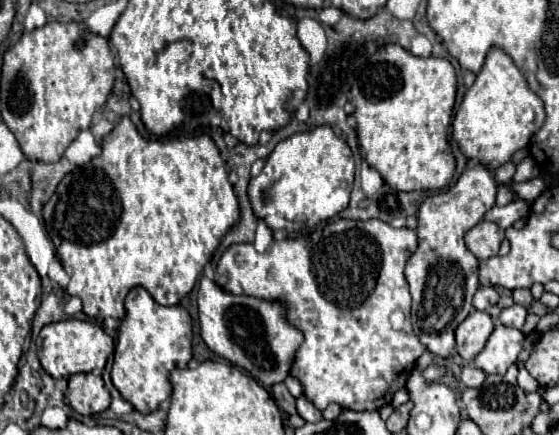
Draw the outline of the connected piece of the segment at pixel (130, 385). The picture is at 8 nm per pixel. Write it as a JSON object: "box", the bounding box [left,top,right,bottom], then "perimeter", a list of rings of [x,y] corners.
{"box":[111,287,191,413],"perimeter":[[[135,287],[125,299],[125,317],[119,327],[111,381],[125,401],[141,413],[153,413],[171,395],[169,373],[191,361],[191,315],[185,307],[159,305],[143,287]]]}

